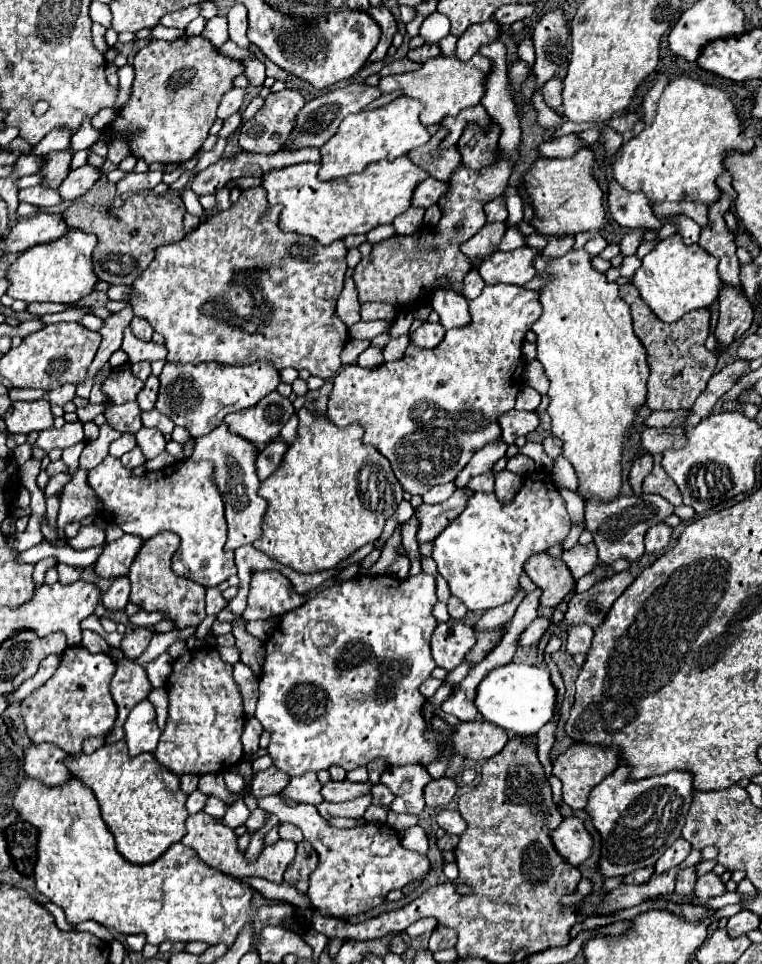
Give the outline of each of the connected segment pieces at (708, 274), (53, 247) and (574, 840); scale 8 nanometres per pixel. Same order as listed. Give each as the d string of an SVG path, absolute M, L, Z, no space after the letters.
M675 233L655 245L653 251L649 251L641 267L633 275L633 283L637 285L643 301L651 307L651 311L667 323L677 321L685 313L693 309L711 307L719 291L723 287L723 281L717 273L717 257L709 255L701 245L685 245L683 239Z
M71 229L65 237L61 237L61 241L43 243L27 249L7 271L7 279L11 281L7 295L11 295L13 299L23 299L27 303L53 301L71 305L81 301L83 297L91 295L95 291L95 285L99 283L93 269L95 247L97 247L95 235Z
M567 817L553 831L553 843L557 851L573 865L581 865L593 853L593 837L579 817Z

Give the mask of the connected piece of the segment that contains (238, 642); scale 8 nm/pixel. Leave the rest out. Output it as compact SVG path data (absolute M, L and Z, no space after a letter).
M224 608L217 619L233 625L232 634L235 637L235 645L240 651L240 660L255 671L255 675L261 675L265 657L265 647L258 638L246 631L241 616L237 616Z

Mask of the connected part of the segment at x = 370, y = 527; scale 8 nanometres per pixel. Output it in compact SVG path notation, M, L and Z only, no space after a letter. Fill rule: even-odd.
M305 407L299 411L299 439L289 445L281 467L265 479L259 489L261 497L269 501L269 509L263 523L263 535L253 547L297 573L307 575L333 569L363 545L379 539L387 519L395 515L397 505L403 501L403 489L393 475L389 461L377 453L377 449L363 445L361 437L359 425L341 429L315 413L309 413Z

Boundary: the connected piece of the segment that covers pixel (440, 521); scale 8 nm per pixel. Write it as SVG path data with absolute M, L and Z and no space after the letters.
M457 489L447 501L439 505L427 505L421 503L415 509L415 517L419 519L419 531L417 531L417 541L419 543L433 543L435 537L453 521L457 515L465 509L469 495L465 489Z

